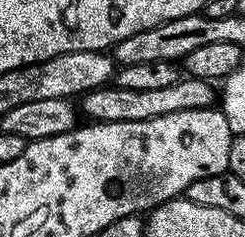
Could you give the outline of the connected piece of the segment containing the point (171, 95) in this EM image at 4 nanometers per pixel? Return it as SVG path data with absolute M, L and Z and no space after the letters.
M180 77L172 85L160 89L124 89L107 85L92 89L80 96L80 111L90 123L123 123L124 121L148 121L152 117L165 117L167 113L184 113L184 109L208 109L216 103L215 84L189 77Z

